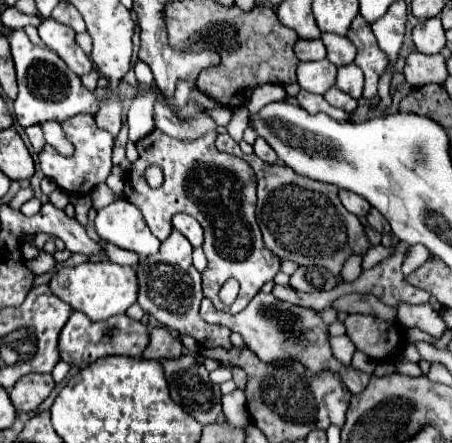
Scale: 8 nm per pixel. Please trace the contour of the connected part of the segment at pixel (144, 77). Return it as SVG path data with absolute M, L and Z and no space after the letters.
M138 60L136 62L136 65L134 66L134 72L135 72L136 78L138 79L138 81L141 84L146 84L146 86L149 86L150 91L154 91L154 93L156 93L156 95L158 95L158 93L160 93L160 91L158 91L158 89L155 85L155 81L154 81L152 72L151 72L150 68L148 67L148 65L146 65L141 60Z

